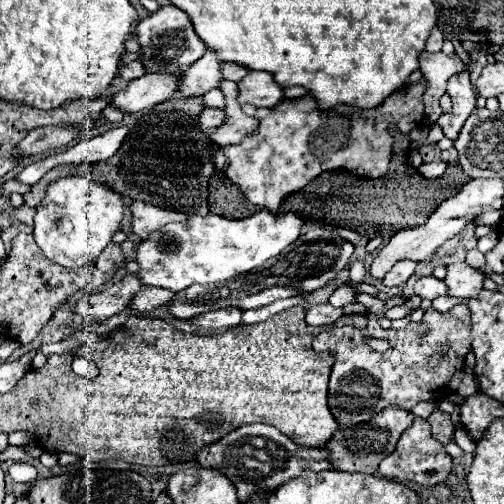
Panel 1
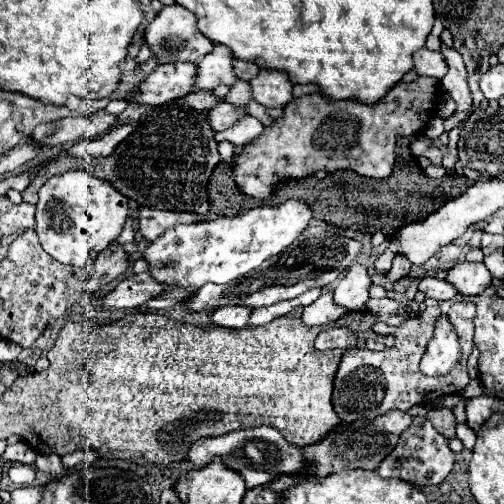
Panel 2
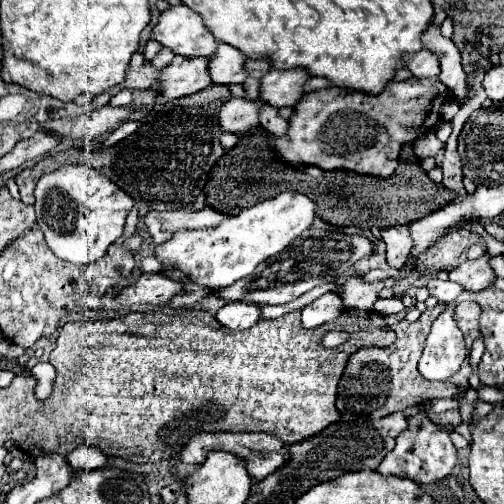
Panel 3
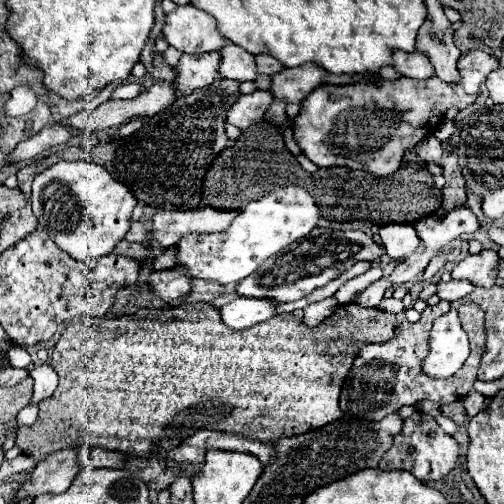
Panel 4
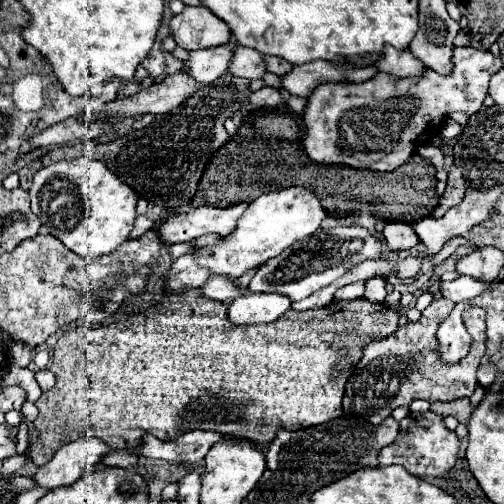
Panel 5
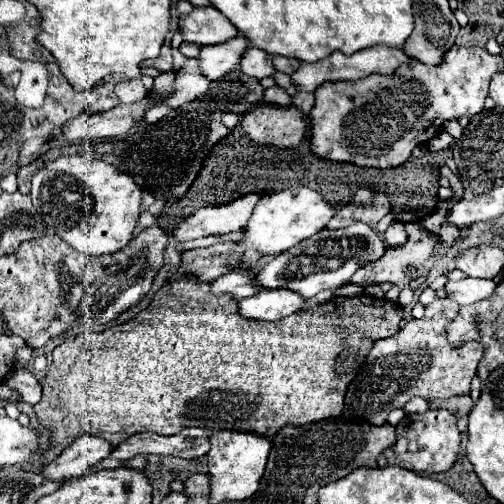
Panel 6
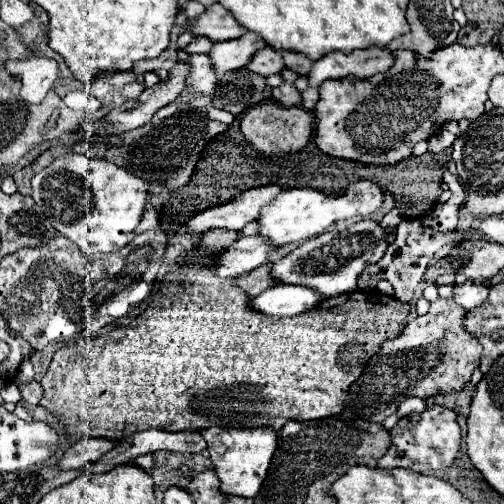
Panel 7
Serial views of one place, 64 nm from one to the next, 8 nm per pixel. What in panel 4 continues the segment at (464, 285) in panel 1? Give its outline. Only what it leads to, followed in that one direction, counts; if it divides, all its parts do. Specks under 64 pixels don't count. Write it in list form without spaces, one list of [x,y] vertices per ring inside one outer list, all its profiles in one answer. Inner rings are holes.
[[[482,250],[478,256],[468,256],[452,270],[454,280],[468,280],[480,288],[492,288],[498,274],[498,252]]]

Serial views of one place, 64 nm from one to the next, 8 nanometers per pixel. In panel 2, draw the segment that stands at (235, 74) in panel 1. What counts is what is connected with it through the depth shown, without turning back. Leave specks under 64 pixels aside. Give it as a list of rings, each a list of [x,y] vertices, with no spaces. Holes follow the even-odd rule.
[[[234,60],[232,62],[232,68],[234,68],[234,74],[240,78],[240,80],[252,80],[256,76],[256,72],[260,72],[260,68],[256,64],[250,64],[250,62],[242,62],[242,60]]]

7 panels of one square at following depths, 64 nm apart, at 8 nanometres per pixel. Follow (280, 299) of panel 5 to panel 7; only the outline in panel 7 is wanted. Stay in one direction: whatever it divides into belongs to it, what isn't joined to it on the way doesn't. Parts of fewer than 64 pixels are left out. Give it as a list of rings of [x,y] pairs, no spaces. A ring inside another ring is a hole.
[[[272,286],[250,300],[250,308],[266,316],[296,316],[320,304],[320,294],[302,286]]]

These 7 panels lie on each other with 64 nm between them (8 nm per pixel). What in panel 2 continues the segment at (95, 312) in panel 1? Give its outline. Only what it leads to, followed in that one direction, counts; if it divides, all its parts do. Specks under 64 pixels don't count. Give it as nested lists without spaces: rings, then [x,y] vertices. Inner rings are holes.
[[[146,272],[132,274],[130,278],[124,278],[112,292],[98,298],[96,304],[100,304],[104,310],[132,310],[146,304],[164,290],[166,286],[154,282]]]

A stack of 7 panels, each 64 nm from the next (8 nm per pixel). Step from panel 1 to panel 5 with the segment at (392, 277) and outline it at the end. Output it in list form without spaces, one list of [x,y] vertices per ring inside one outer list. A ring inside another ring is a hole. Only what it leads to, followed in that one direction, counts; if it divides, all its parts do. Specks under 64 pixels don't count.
[[[388,222],[382,230],[382,238],[390,252],[404,252],[412,250],[420,244],[414,228],[404,222]]]

